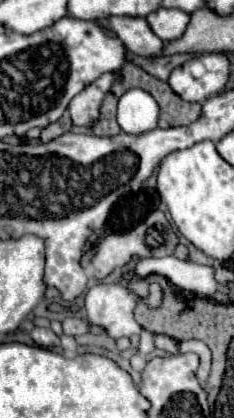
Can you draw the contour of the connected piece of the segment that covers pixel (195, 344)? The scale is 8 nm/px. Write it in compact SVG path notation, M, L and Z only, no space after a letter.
M184 340L180 342L180 352L196 352L200 356L198 378L200 382L206 382L210 374L210 348L202 340Z

